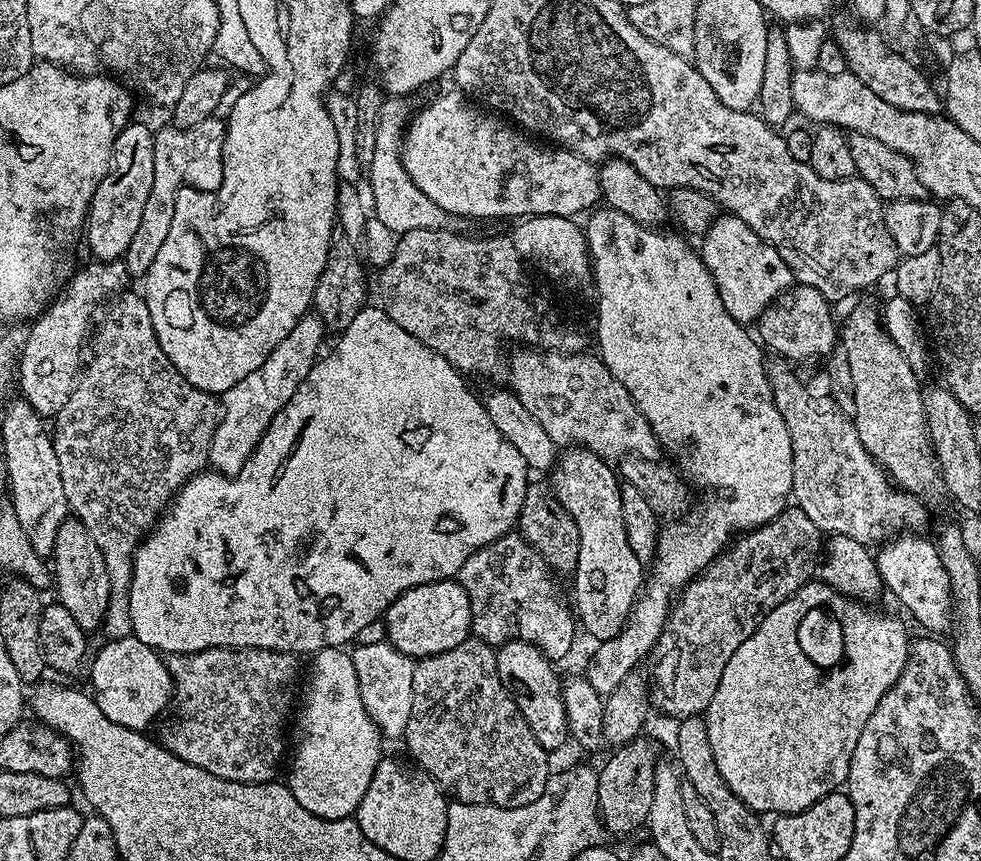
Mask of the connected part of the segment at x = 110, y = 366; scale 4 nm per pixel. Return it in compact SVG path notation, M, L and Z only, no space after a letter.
M131 290L125 291L117 295L107 308L108 313L99 317L90 340L92 361L83 365L66 406L62 406L55 416L56 432L54 428L51 438L58 454L62 490L66 490L71 515L83 522L90 538L98 542L98 550L102 550L106 562L106 574L110 574L112 593L102 632L108 640L114 640L132 635L128 605L132 557L141 540L156 527L156 521L173 503L180 487L209 463L208 451L220 421L222 404L213 393L199 392L190 386L178 366L162 354L143 295L136 293L135 296Z

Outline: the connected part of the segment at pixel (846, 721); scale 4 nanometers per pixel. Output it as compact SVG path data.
M809 582L802 585L795 594L786 598L786 602L779 604L734 650L734 658L726 662L726 670L722 670L722 682L718 682L718 690L714 690L714 698L710 702L706 719L708 721L708 737L710 738L710 750L714 750L714 762L718 762L718 774L746 802L746 806L757 814L772 812L771 814L783 814L786 812L801 812L814 802L818 802L823 796L829 796L831 792L843 789L848 782L848 771L854 754L854 746L858 746L858 738L862 738L862 726L874 714L874 706L882 702L886 690L894 686L894 682L902 674L902 670L908 661L908 649L910 647L910 635L904 629L900 620L892 616L883 616L880 612L871 612L867 603L845 596L838 590L823 582Z

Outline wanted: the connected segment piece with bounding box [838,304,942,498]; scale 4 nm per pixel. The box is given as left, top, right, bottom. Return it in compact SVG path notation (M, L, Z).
M872 304L854 305L842 320L838 340L846 350L846 362L850 362L850 378L854 382L852 412L862 444L899 491L908 492L913 498L934 495L942 481L928 437L924 392L916 377L917 369L885 332L881 309Z

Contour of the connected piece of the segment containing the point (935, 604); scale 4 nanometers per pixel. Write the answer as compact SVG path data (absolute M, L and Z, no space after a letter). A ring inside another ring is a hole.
M900 534L875 553L883 587L925 628L928 634L944 634L952 626L952 591L940 551L924 534Z

